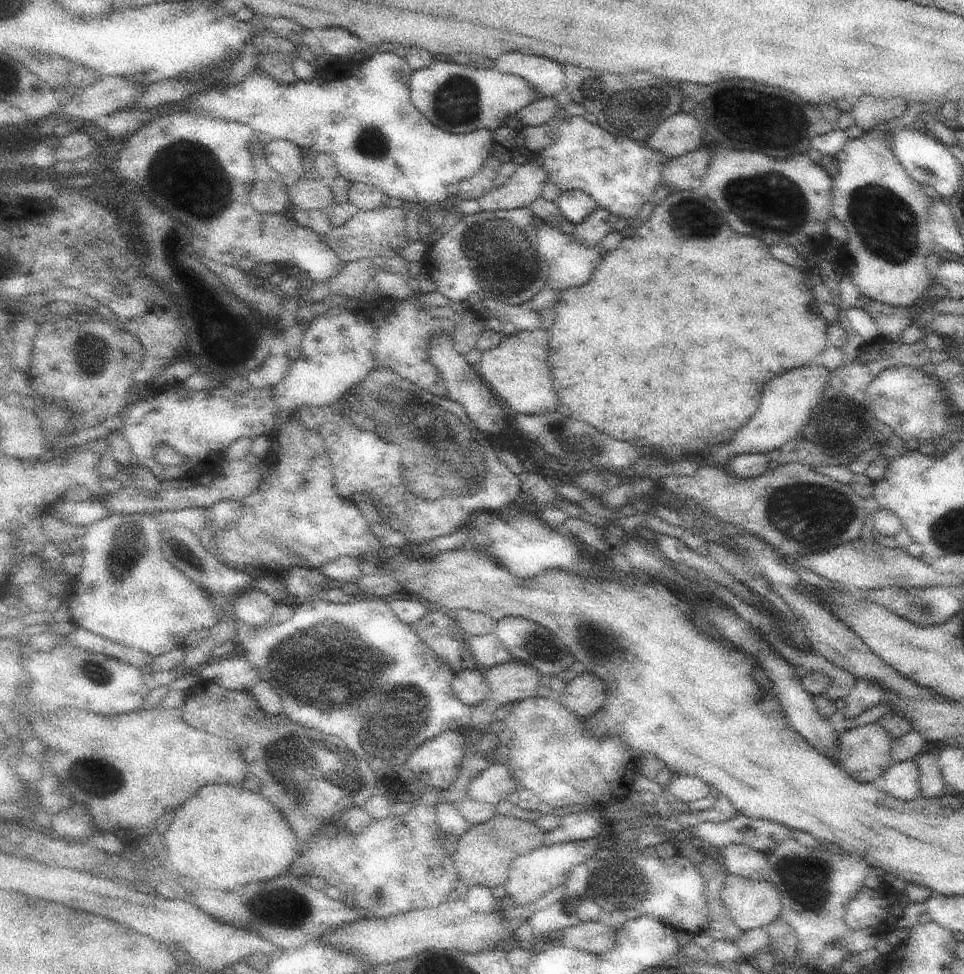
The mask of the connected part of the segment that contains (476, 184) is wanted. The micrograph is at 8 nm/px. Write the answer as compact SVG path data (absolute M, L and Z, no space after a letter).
M490 156L480 172L458 184L457 194L461 200L480 199L489 189L496 186L501 179L500 166L500 162Z

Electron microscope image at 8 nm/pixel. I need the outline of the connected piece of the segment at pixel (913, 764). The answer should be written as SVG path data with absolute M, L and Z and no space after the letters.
M915 759L893 762L884 773L886 792L894 798L909 801L920 796L921 772Z

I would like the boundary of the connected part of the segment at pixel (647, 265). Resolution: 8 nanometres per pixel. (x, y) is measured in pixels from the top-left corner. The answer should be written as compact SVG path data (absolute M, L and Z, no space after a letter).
M695 191L668 192L668 198L666 198L660 206L656 206L654 214L650 216L646 224L644 224L640 230L637 230L634 236L626 238L624 242L618 245L618 248L608 252L604 256L596 272L591 276L590 282L583 284L581 287L567 288L562 292L560 302L558 302L555 308L555 317L552 326L548 330L550 336L552 336L552 340L550 340L549 365L551 366L553 374L553 387L556 394L560 396L562 404L566 404L566 406L570 408L570 412L578 414L582 420L586 420L588 424L592 424L596 430L609 434L612 438L618 439L619 441L626 441L627 443L633 444L638 448L669 449L670 447L680 447L685 450L687 455L698 452L698 450L712 450L717 444L729 443L736 436L736 433L758 412L761 396L765 387L764 384L768 383L768 380L772 380L774 376L779 377L789 370L819 361L822 352L824 352L828 346L827 330L829 327L827 320L820 313L807 273L774 258L772 254L770 254L768 246L759 238L750 238L750 236L740 236L740 234L736 234L736 231L730 228L730 224L728 224L722 211L716 206L716 203L708 195L698 196L698 194L694 194L694 192Z

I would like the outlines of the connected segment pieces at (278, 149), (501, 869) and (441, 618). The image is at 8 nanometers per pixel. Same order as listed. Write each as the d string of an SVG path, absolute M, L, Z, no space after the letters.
M275 139L265 144L265 157L269 168L278 171L285 178L288 187L304 177L305 151L292 141Z
M496 813L490 820L470 827L464 836L459 838L453 859L462 887L470 890L475 886L505 885L509 877L512 861L520 855L534 852L543 845L545 832L534 822L508 817Z
M428 611L422 620L416 622L416 624L411 625L412 630L431 648L438 658L441 658L450 668L456 673L459 673L464 669L471 669L476 665L472 651L470 650L469 644L466 642L467 636L459 628L459 624L456 619L449 612L432 612Z

